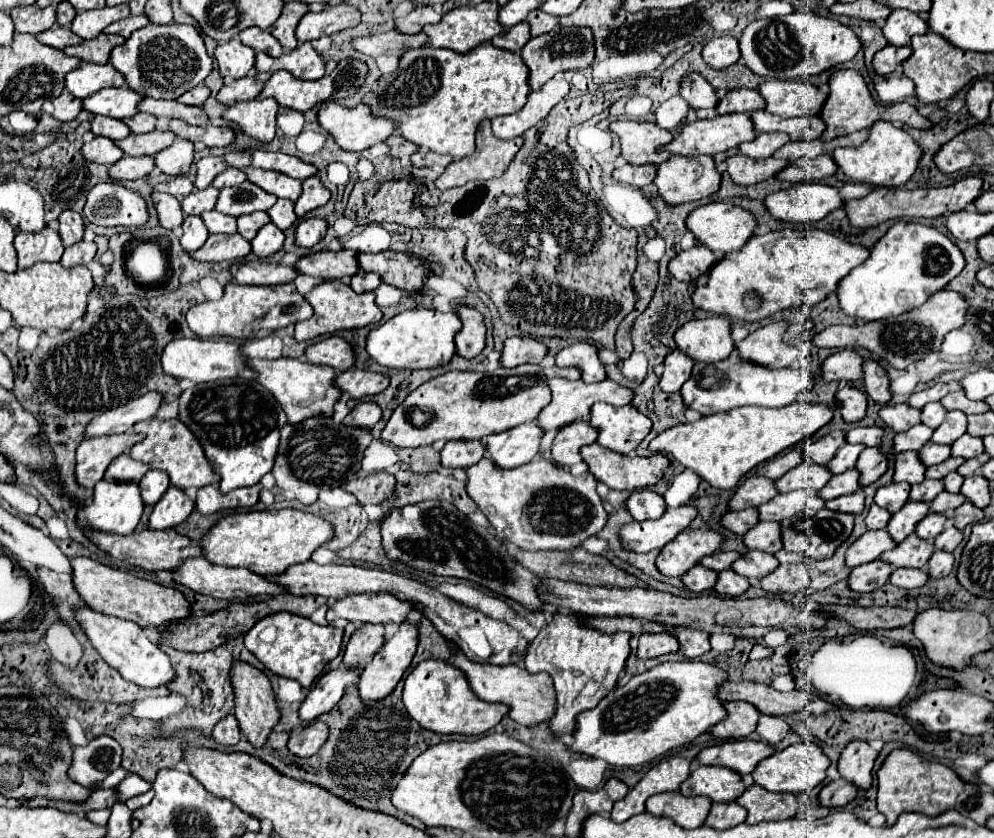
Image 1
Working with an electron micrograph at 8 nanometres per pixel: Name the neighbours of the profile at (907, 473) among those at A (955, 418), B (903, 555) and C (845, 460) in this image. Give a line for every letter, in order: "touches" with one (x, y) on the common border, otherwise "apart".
A: apart
B: apart
C: apart

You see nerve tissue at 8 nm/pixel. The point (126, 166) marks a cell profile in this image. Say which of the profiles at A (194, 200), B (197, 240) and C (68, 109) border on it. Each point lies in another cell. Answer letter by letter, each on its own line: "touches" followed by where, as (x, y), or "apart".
A: apart
B: apart
C: apart

